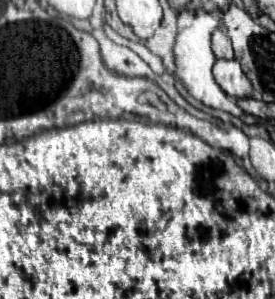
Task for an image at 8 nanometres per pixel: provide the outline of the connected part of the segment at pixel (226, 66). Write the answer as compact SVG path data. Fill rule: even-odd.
M218 59L214 65L214 77L216 77L216 83L220 85L220 89L224 93L228 93L228 97L234 97L234 99L252 97L252 83L242 73L240 63L236 59L232 59L232 61Z

